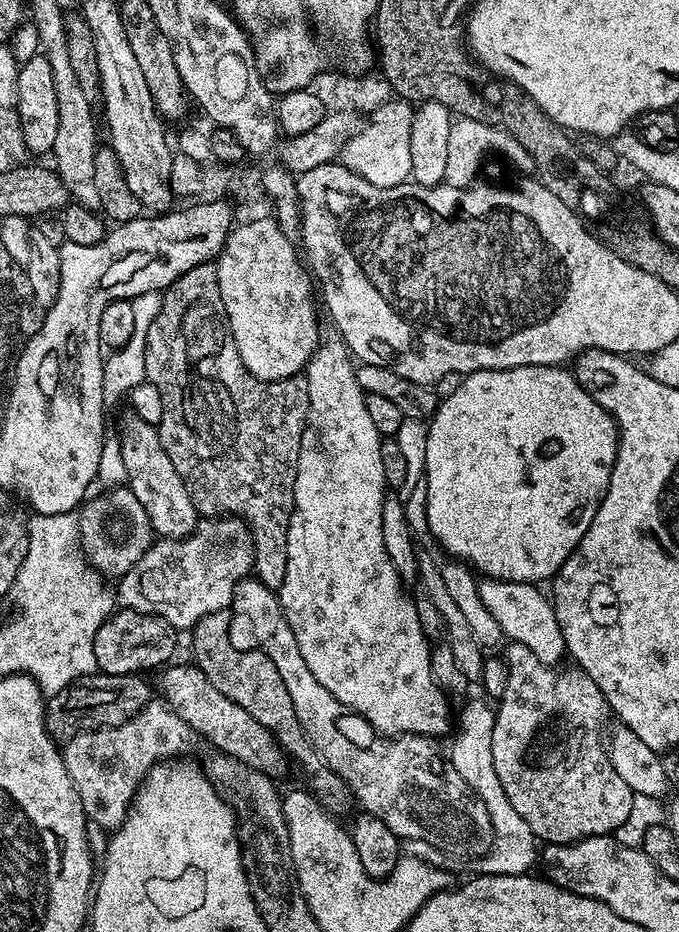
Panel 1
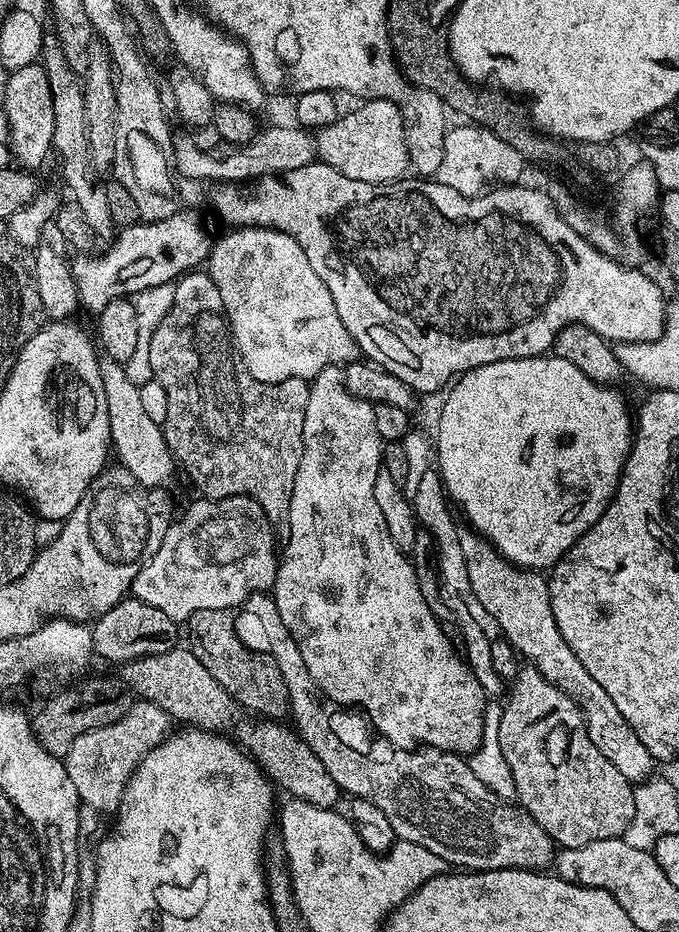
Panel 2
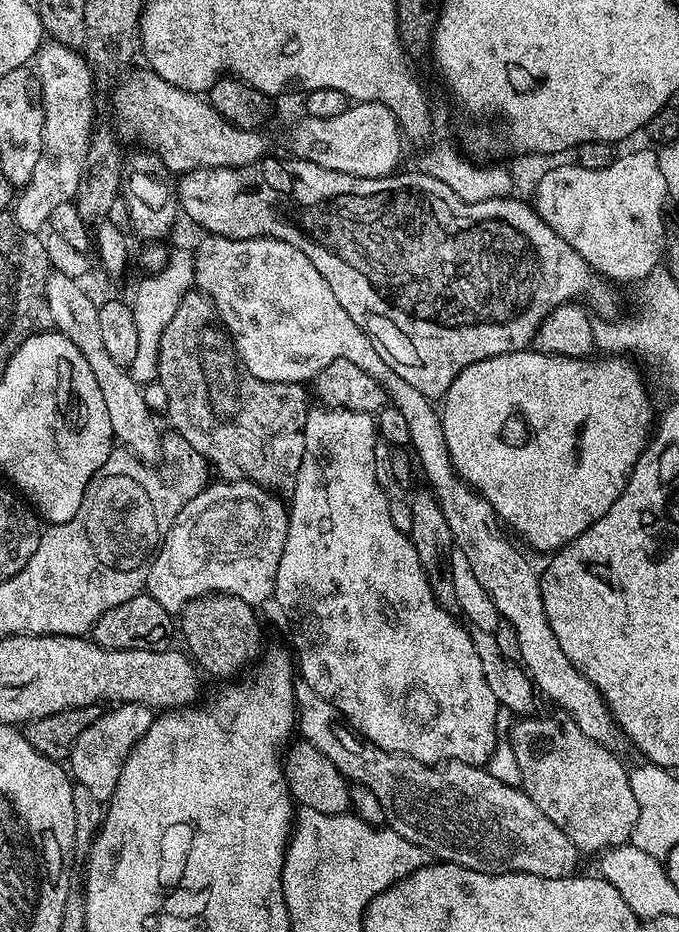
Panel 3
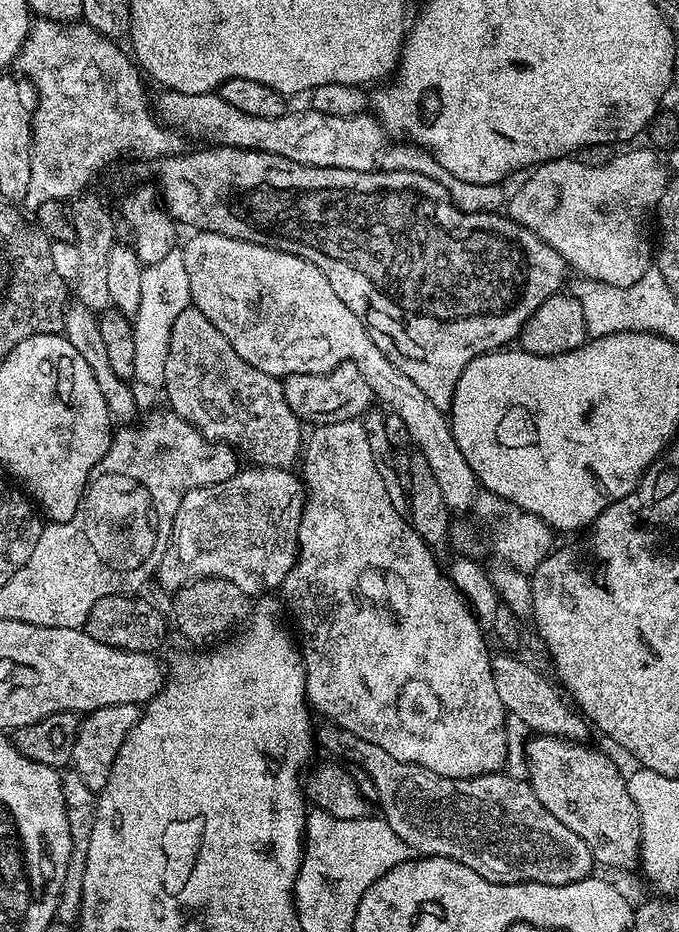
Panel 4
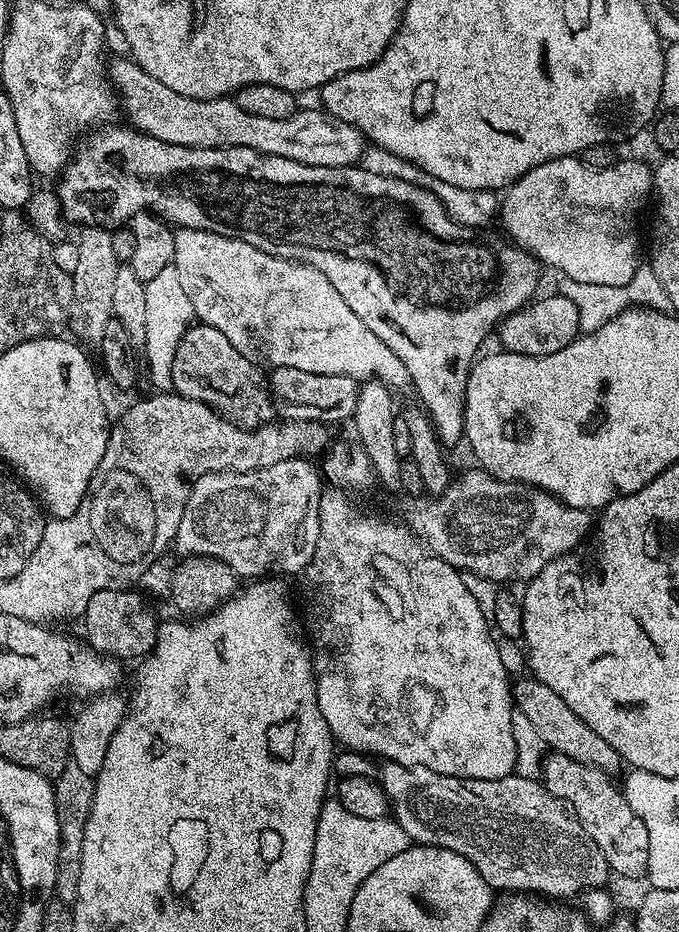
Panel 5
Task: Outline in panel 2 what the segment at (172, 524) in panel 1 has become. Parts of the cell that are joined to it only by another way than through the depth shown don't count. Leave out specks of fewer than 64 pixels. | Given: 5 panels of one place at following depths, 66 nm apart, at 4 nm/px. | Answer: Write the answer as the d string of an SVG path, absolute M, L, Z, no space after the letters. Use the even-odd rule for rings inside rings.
M101 355L99 357L100 374L102 376L102 390L106 390L106 410L110 414L110 434L112 435L112 448L114 456L118 459L119 467L130 470L130 474L134 474L134 478L146 489L164 490L167 484L172 480L172 471L178 468L173 457L172 451L168 449L168 443L164 437L164 430L161 424L154 422L154 418L150 418L150 414L146 414L146 410L142 407L142 394L140 393L140 385L130 382L130 378L126 378L126 370L124 365L114 362L109 356Z

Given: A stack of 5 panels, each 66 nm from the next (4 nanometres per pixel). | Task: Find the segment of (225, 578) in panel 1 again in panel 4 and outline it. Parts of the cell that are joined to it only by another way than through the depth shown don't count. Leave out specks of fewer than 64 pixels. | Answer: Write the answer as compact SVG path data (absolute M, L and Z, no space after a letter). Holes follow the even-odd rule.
M252 466L249 469L249 472L237 471L226 482L192 488L182 498L168 549L158 569L158 581L168 594L175 594L179 588L207 576L234 582L234 586L249 598L263 597L271 588L279 589L283 585L298 555L296 531L300 528L300 516L304 512L304 482L297 473L295 476L295 471L287 468Z

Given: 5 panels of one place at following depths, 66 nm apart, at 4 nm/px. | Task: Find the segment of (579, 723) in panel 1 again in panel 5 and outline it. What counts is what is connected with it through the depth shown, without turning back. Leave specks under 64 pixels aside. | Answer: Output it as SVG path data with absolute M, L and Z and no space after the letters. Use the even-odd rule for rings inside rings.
M552 752L545 755L543 761L542 783L551 796L563 800L573 816L586 830L586 834L596 843L598 850L606 858L609 869L628 880L647 877L650 862L650 834L646 834L646 826L642 818L630 810L630 802L626 802L621 785L616 784L609 773L589 764L576 762L574 758L566 758L566 754Z

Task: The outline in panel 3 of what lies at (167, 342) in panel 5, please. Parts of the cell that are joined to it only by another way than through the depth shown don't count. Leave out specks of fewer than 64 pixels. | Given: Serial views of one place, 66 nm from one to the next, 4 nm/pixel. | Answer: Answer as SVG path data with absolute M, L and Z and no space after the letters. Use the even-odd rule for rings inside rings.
M180 248L169 255L167 262L157 272L145 275L145 280L136 288L136 297L130 303L134 310L134 323L138 326L138 354L130 369L134 382L147 386L158 377L158 354L160 339L178 310L178 302L193 291L196 282L196 257L191 251Z

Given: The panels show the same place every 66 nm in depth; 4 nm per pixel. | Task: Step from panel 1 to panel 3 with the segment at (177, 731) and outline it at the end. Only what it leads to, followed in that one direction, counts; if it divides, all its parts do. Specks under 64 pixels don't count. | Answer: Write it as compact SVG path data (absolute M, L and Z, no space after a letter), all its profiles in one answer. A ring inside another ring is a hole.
M117 703L109 708L112 709L109 712L101 711L100 717L86 726L82 734L78 734L70 757L70 775L73 781L79 787L90 790L90 794L102 802L111 800L130 750L140 741L142 734L150 730L154 719L153 709L144 704Z

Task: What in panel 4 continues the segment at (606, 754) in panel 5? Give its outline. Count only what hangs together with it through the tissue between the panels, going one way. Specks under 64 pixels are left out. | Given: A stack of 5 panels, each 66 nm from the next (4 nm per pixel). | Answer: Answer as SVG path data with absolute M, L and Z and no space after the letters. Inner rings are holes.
M504 650L497 651L492 657L492 673L494 686L498 686L498 698L502 698L505 713L518 714L533 733L560 736L563 740L577 742L589 739L587 736L588 732L590 733L590 725L583 715L565 699L551 679L548 681L538 669L531 668L524 660L519 660L516 654L509 654Z

